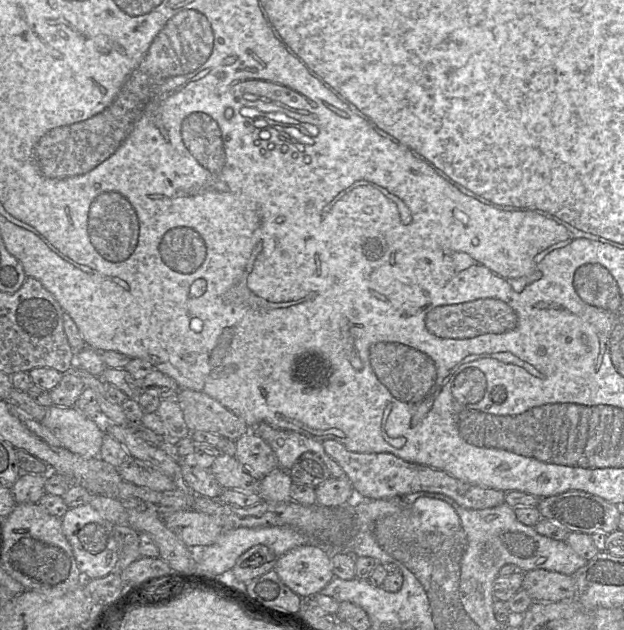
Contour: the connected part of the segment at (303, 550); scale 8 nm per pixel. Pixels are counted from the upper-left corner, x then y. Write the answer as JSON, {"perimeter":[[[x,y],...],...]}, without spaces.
{"perimeter":[[[316,543],[287,551],[277,559],[274,570],[301,598],[320,593],[334,577],[330,552]]]}

